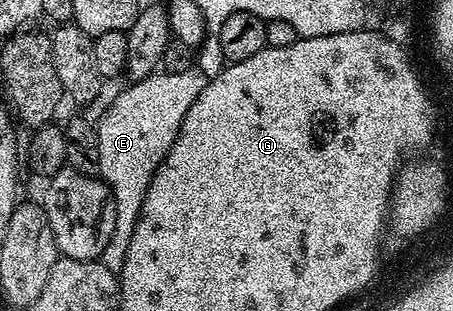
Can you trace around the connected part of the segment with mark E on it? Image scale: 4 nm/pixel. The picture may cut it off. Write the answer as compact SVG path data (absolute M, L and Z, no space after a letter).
M195 67L174 73L158 71L142 81L126 84L126 89L106 107L101 122L96 122L99 176L109 186L115 205L114 231L99 260L113 273L120 274L123 259L127 259L127 247L153 173L171 151L171 143L175 143L179 127L183 127L183 115L199 99L206 80Z

